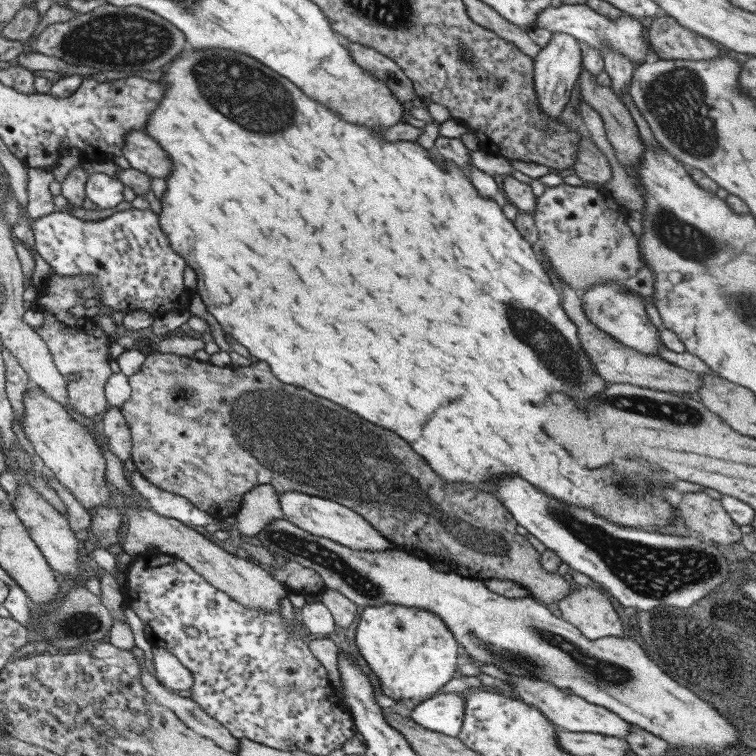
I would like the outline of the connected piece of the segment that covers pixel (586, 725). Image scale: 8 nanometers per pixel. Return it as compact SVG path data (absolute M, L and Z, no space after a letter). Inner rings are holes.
M505 672L510 678L507 684L511 690L517 694L516 698L539 709L539 711L548 718L548 721L558 729L566 732L575 733L592 733L597 735L613 736L614 738L626 738L630 734L630 725L627 721L621 720L613 712L609 712L606 708L591 704L583 700L580 696L573 695L570 692L559 689L549 682L543 682L537 678L529 678L529 676L515 676Z

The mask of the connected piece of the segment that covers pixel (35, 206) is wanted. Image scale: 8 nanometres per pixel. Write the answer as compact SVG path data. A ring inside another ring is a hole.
M27 168L27 215L31 219L45 216L54 210L54 197L49 193L49 183L52 182L51 171L41 168Z

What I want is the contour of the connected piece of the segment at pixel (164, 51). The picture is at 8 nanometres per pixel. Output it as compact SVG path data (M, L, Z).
M104 4L75 18L51 24L38 36L29 36L27 42L33 52L55 56L70 64L91 66L97 72L113 72L115 78L122 79L141 70L157 70L179 56L181 46L187 46L183 38L175 26L151 11L138 6Z

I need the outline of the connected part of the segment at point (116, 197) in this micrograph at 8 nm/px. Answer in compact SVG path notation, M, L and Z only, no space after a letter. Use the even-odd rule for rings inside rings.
M91 172L85 181L85 196L100 209L113 209L121 201L123 186L115 176Z

